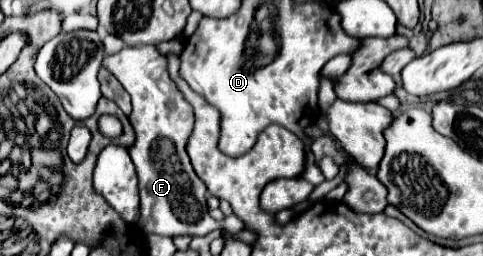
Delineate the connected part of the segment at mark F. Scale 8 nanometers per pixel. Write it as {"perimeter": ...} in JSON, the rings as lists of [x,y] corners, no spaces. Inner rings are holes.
{"perimeter":[[[152,45],[124,47],[104,59],[104,67],[124,85],[132,97],[130,123],[136,131],[136,143],[130,157],[138,173],[140,189],[140,229],[158,235],[206,235],[220,229],[208,215],[206,187],[194,173],[186,155],[186,141],[192,133],[194,113],[188,101],[174,85],[166,69],[166,57]]]}

